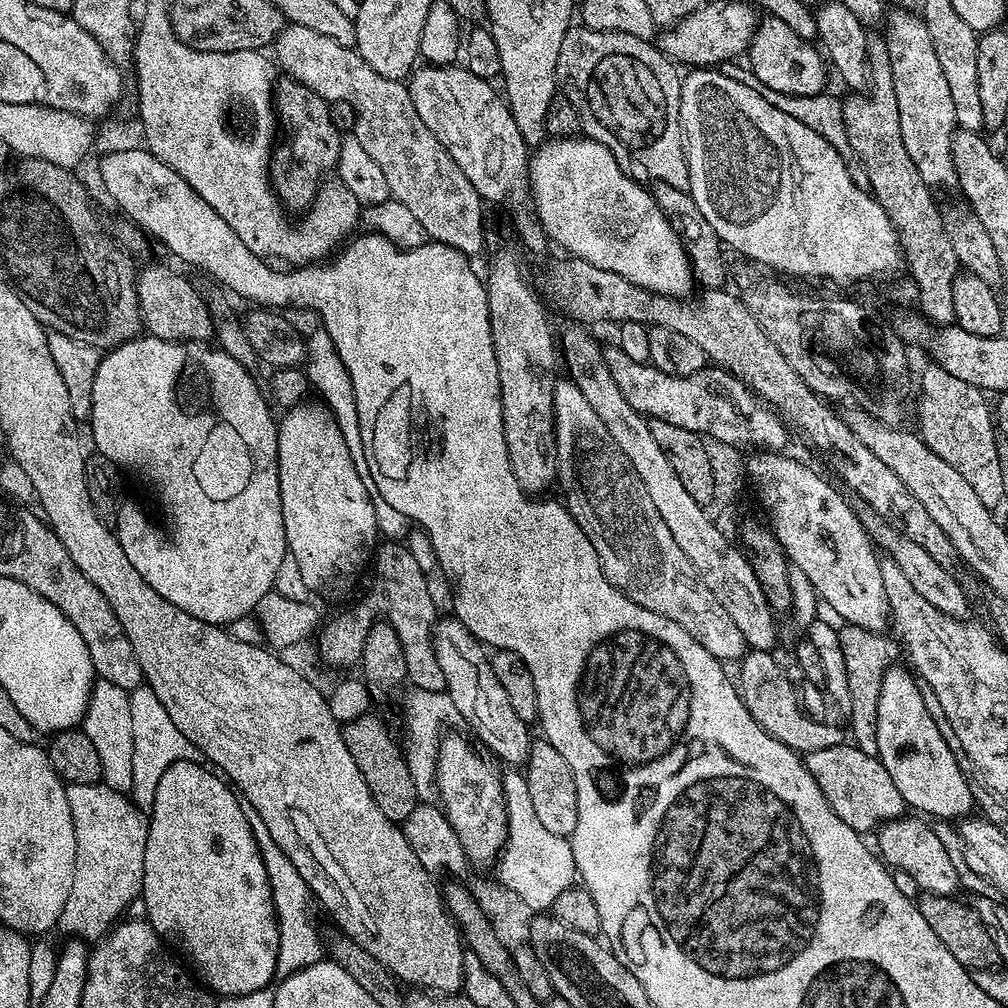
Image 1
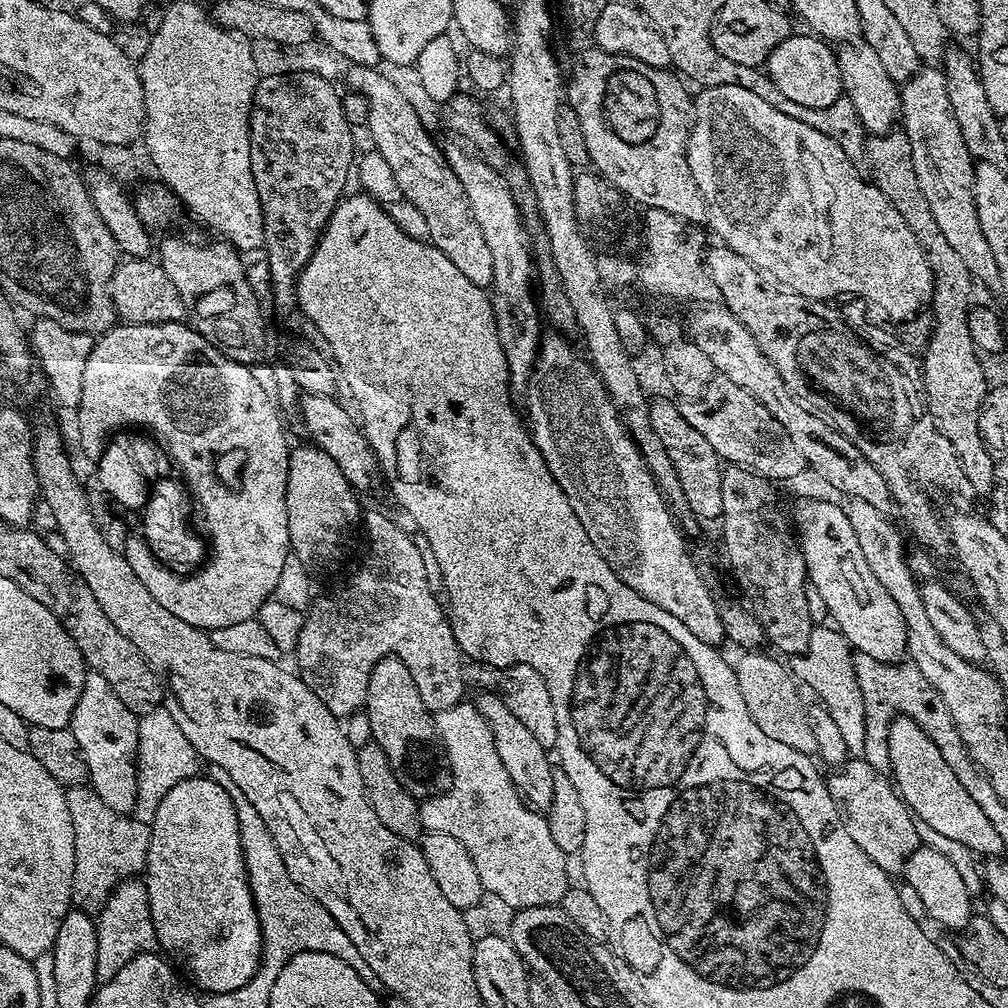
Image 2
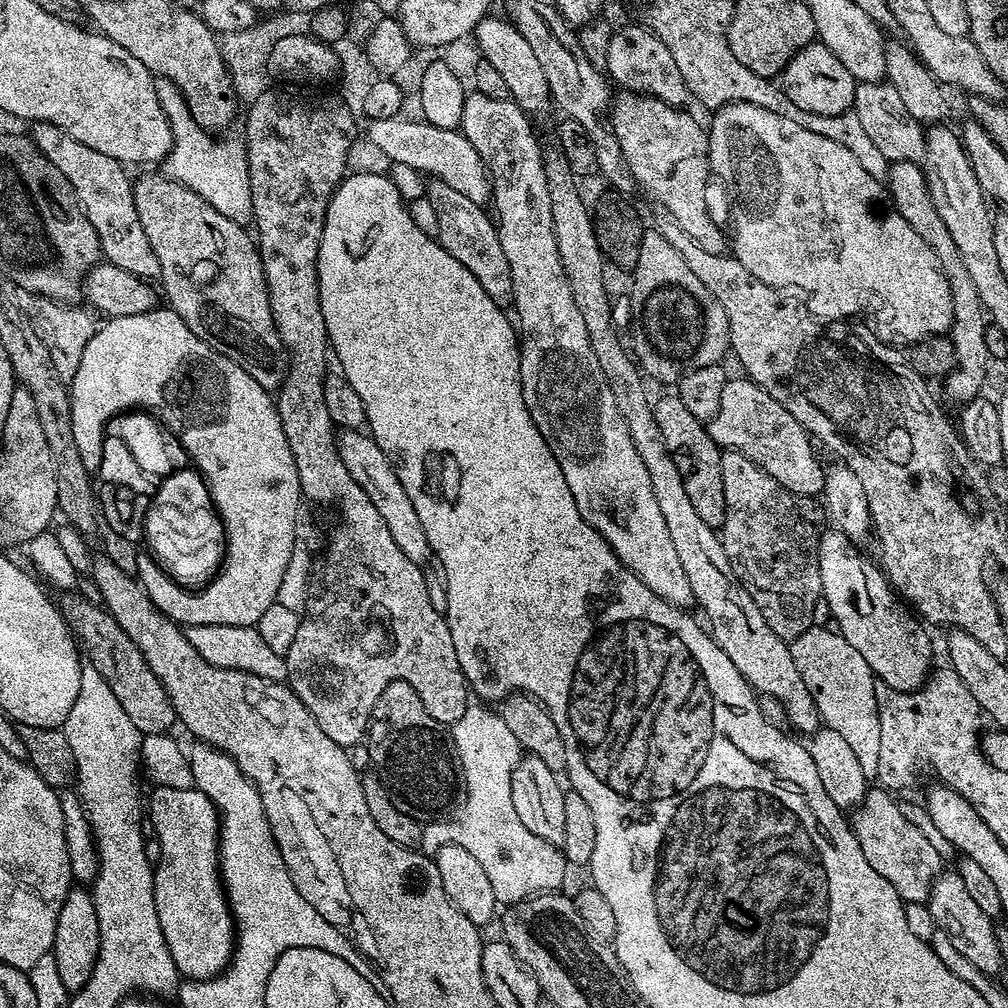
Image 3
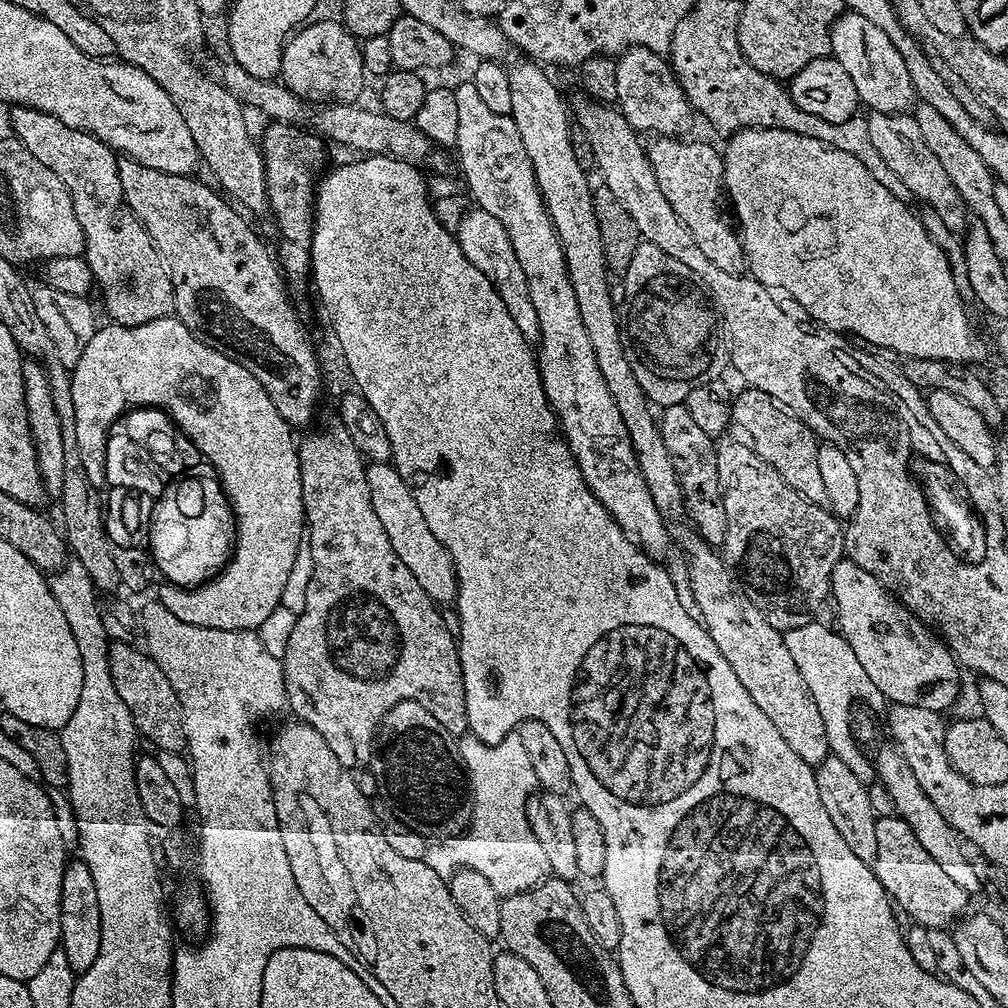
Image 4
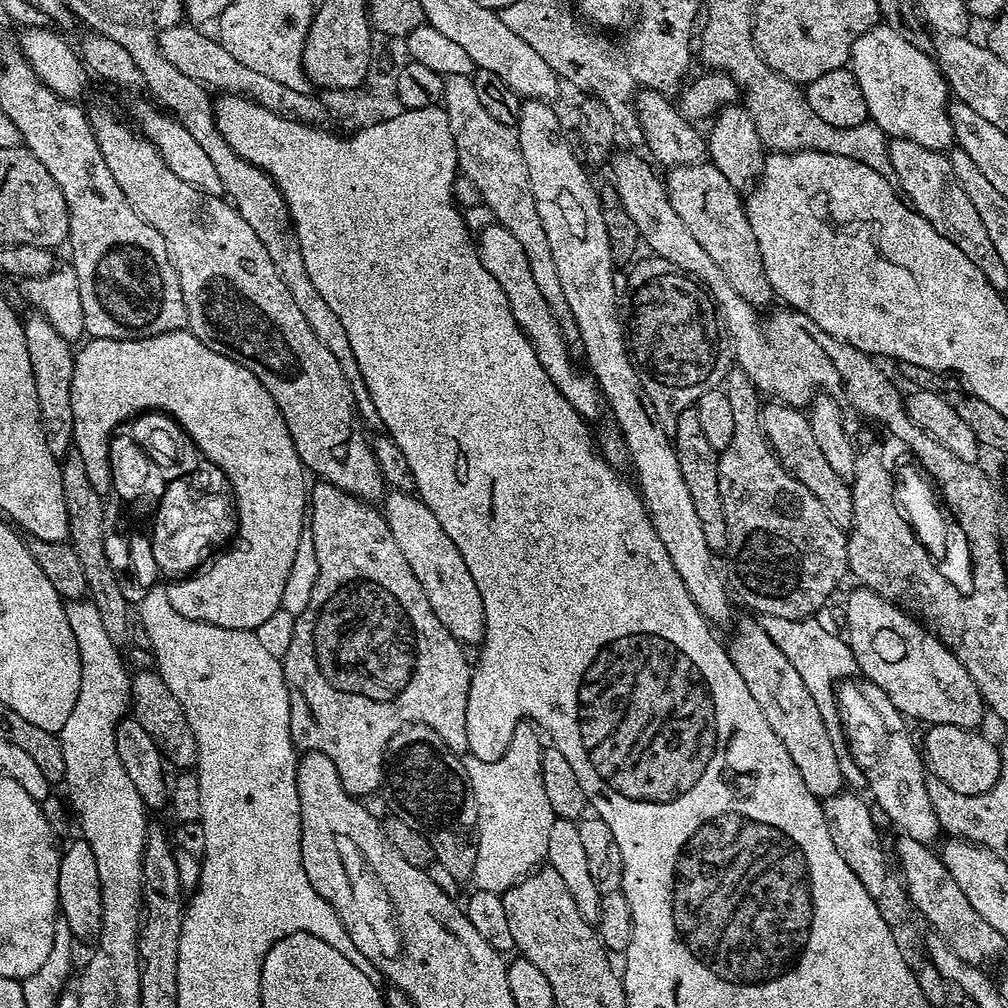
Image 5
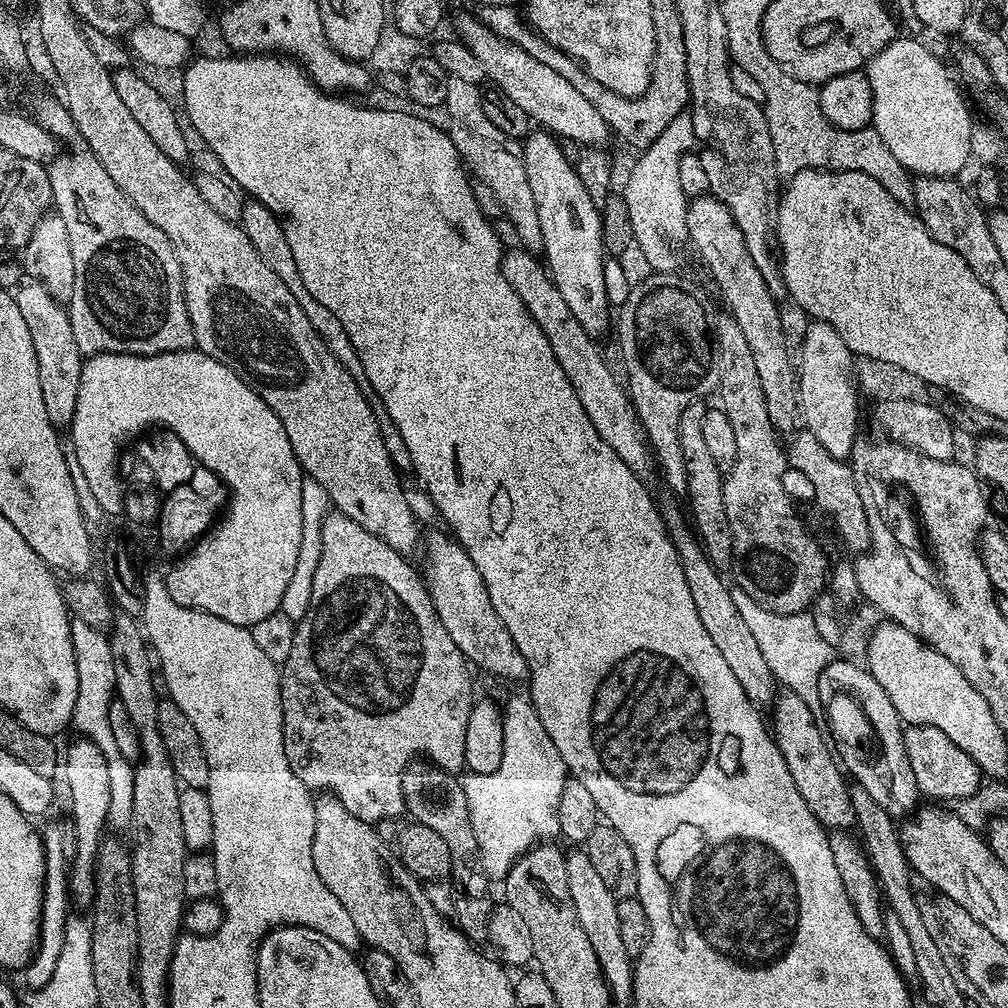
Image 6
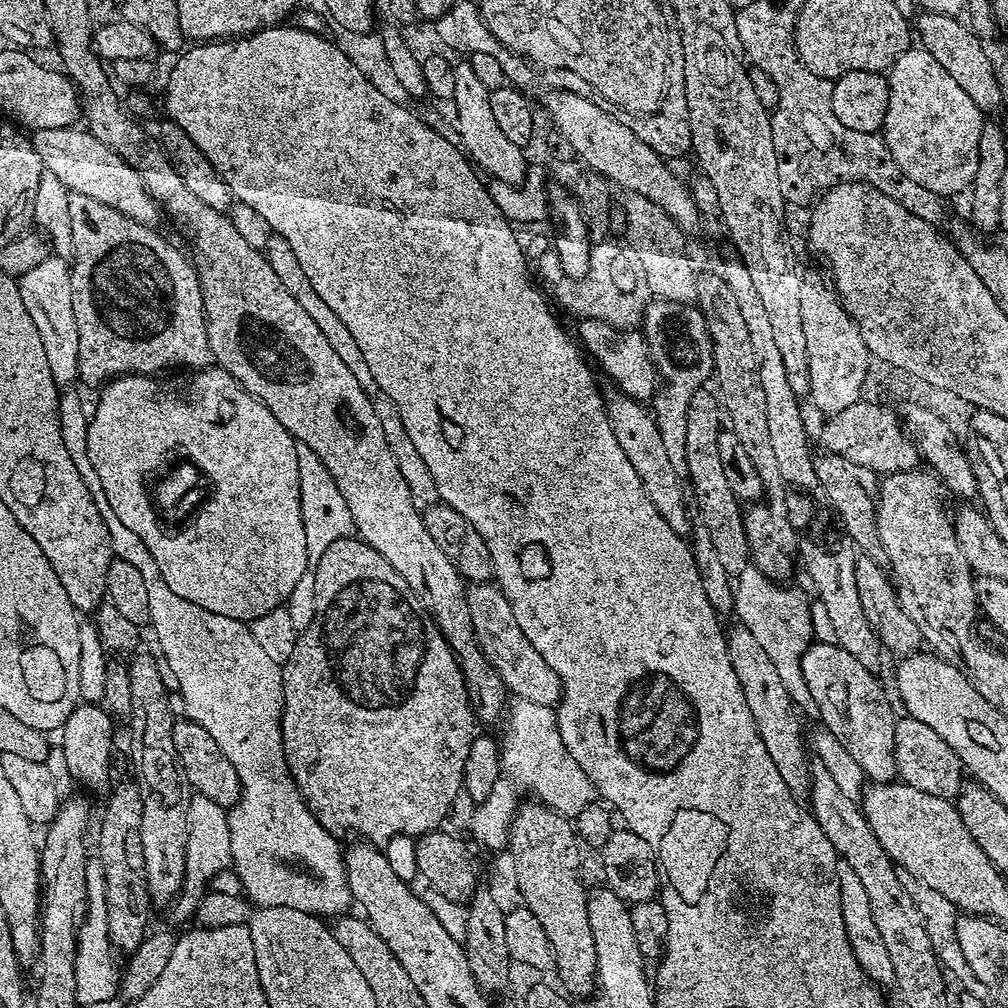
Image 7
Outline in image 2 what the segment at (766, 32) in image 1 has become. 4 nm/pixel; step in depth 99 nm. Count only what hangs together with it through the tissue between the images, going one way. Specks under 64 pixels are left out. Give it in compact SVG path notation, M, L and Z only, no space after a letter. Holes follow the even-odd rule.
M790 34L768 55L766 74L772 80L772 85L790 102L798 102L798 106L811 108L825 108L834 106L838 98L844 95L842 86L842 70L838 70L838 58L833 45L829 41L820 39L815 34L796 36Z

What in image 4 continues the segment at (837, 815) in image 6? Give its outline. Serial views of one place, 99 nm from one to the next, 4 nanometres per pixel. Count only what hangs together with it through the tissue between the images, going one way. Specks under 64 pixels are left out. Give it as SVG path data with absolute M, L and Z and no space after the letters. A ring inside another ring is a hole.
M692 534L684 544L684 552L688 555L688 588L692 591L691 603L696 603L695 611L704 628L714 638L714 646L722 650L722 658L730 662L730 670L738 674L738 682L746 686L750 698L758 702L758 710L774 722L778 734L786 738L790 750L802 758L802 762L818 766L828 755L828 739L826 738L826 722L822 722L822 714L818 714L818 705L810 698L810 689L806 687L802 673L786 650L784 633L778 631L750 602L736 573L722 559L721 553L707 544L699 536Z

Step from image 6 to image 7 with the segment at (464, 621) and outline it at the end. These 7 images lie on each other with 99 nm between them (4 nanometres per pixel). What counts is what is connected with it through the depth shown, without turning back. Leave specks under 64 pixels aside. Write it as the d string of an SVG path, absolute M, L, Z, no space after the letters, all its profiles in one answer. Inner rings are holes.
M469 583L468 605L470 606L470 622L474 624L474 634L482 654L498 670L498 678L502 678L505 689L518 698L526 698L530 702L539 702L541 706L555 706L560 703L560 679L550 666L546 666L546 658L534 650L534 645L526 634L522 634L522 626L514 619L514 610L510 610L510 602L500 593L495 583Z

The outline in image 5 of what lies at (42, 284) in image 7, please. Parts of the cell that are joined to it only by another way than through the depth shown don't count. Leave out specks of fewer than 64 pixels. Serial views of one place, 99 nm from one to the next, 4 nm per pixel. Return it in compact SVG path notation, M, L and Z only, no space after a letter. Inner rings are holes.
M32 314L29 320L23 321L23 326L26 350L30 350L30 370L34 370L34 387L38 389L38 410L44 419L46 442L54 455L62 458L72 448L74 434L74 410L70 406L70 390L76 365L74 348L42 315Z

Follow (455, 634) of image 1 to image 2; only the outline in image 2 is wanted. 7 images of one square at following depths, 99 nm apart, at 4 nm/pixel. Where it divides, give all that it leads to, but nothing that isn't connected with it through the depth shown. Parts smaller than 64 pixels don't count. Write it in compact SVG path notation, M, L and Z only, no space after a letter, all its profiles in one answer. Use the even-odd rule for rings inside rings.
M484 692L480 697L475 697L474 703L482 718L488 721L490 734L494 734L494 750L498 750L498 758L502 758L502 766L506 766L506 774L510 774L510 782L514 782L516 792L524 803L529 808L546 810L554 792L554 764L548 761L549 749L544 748L542 742L538 742L538 738L526 730L526 725L514 718L514 714L510 714L504 705L504 697L492 692Z

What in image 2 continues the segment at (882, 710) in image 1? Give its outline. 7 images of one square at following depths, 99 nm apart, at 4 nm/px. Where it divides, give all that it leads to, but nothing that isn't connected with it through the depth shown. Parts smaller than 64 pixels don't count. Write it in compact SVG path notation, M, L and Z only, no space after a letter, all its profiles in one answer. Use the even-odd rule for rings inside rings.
M897 715L895 719L896 721L886 728L886 736L888 732L888 764L892 767L890 776L894 781L894 787L907 804L908 811L923 827L925 824L930 831L937 832L942 839L953 840L954 843L961 844L962 847L984 856L983 858L999 857L1003 853L1000 851L1005 851L1006 845L1002 842L998 830L994 830L990 818L986 818L986 810L982 810L982 806L978 806L978 802L974 802L974 798L970 798L970 794L966 794L966 786L962 786L962 782L958 782L958 774L954 774L954 770L950 770L950 766L946 766L946 758L942 758L942 750L938 750L938 746L934 746L930 734L926 734L926 730L922 730L922 726L918 722L914 722L910 716Z

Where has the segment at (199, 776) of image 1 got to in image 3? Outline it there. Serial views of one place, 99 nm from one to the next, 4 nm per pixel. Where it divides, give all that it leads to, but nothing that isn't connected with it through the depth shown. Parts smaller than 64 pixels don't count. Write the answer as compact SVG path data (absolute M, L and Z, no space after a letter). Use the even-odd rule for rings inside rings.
M159 786L151 790L146 816L160 843L160 864L158 860L154 868L158 926L162 926L177 973L184 980L212 980L232 963L238 935L220 874L221 815L201 792Z

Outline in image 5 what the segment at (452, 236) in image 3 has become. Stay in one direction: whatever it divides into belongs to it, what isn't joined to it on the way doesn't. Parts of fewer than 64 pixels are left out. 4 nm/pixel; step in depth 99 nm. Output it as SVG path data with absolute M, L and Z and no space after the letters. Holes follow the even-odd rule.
M494 223L478 233L478 247L482 266L486 266L486 270L490 270L490 275L498 281L498 286L502 286L518 326L524 331L524 337L534 346L538 362L542 362L542 368L546 370L546 374L550 374L554 386L558 386L566 402L570 402L570 406L574 406L574 410L578 410L580 416L593 418L592 416L598 415L600 408L602 412L600 387L587 371L576 372L576 364L568 353L569 341L565 340L564 332L560 329L560 324L550 310L546 298L542 298L538 282L534 282L530 262L526 260L526 253L518 243L518 238L514 238L510 230Z

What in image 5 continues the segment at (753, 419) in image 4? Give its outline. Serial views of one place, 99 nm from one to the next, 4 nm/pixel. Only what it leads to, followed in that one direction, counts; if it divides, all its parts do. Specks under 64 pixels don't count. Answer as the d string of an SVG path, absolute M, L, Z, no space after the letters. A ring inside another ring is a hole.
M768 402L763 405L760 425L764 427L768 444L785 470L795 480L806 485L810 494L818 498L818 502L822 502L826 514L830 514L830 518L839 528L851 529L853 527L852 489L834 474L834 470L830 470L830 465L822 455L822 449L818 447L818 438L814 438L811 419L801 409L779 402Z

